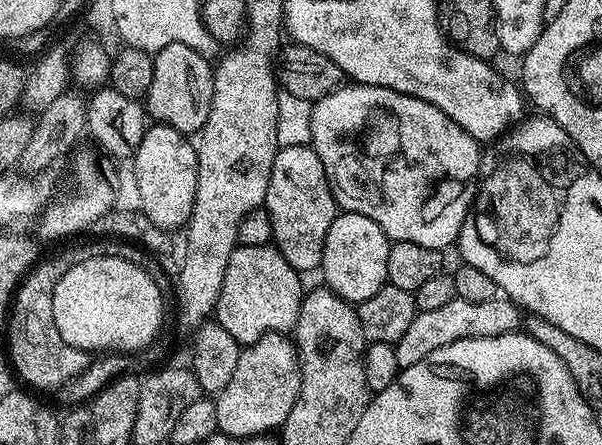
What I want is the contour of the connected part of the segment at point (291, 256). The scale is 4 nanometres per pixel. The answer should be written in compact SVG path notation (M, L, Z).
M281 145L270 168L270 184L266 188L263 209L267 210L272 225L272 242L281 256L301 272L320 270L322 252L326 244L326 232L334 224L338 207L322 168L322 160L313 152L311 145Z

